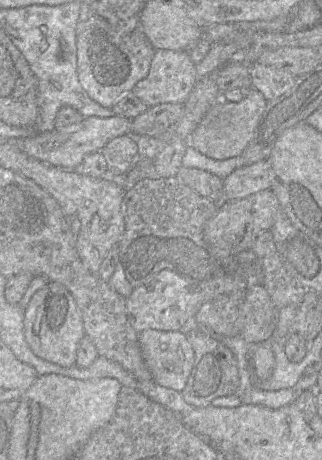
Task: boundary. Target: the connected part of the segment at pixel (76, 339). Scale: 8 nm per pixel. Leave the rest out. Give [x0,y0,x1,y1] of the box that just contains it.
[23,282,85,368]

